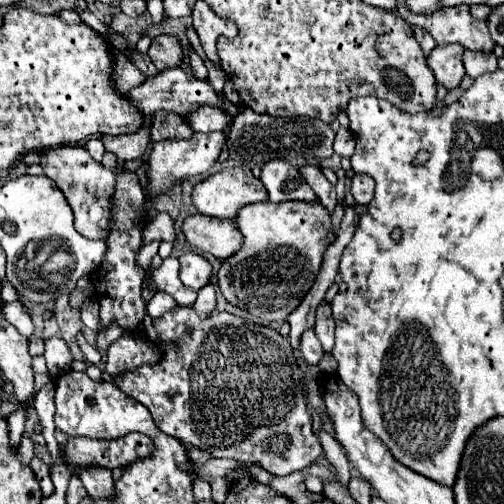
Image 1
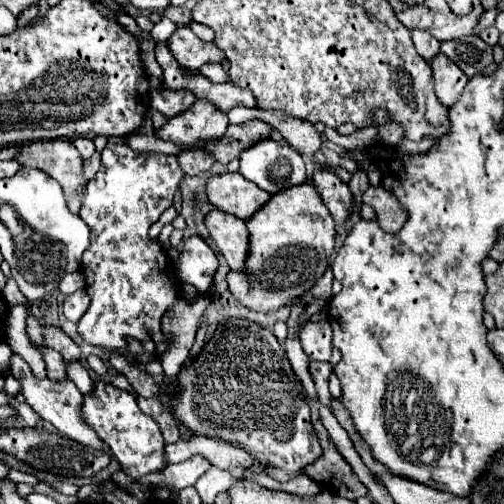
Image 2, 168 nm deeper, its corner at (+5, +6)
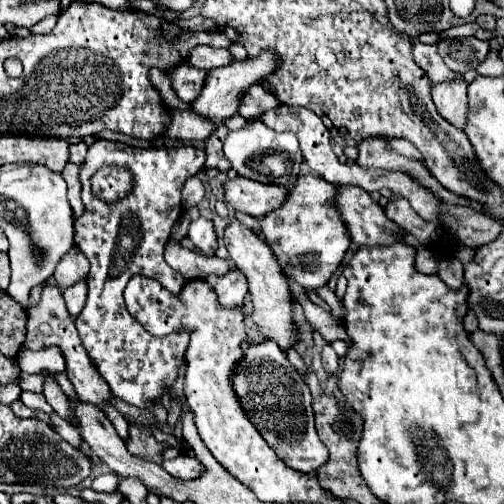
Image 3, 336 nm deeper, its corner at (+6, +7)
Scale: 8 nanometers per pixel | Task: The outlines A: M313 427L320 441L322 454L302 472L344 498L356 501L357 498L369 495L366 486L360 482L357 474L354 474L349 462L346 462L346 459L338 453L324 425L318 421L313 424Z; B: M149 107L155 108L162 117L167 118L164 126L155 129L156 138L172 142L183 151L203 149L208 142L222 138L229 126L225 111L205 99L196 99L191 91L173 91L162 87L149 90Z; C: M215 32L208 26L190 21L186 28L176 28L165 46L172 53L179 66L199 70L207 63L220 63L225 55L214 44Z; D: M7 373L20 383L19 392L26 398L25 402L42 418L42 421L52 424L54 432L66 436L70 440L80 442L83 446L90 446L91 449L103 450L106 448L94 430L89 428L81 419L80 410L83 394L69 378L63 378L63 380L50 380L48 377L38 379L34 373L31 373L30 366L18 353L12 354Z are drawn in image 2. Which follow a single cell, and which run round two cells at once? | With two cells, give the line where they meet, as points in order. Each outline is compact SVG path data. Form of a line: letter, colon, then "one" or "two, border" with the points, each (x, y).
A: one
B: two, border (197, 99), (189, 107), (167, 119)
C: two, border (188, 25), (201, 39), (212, 41)
D: one

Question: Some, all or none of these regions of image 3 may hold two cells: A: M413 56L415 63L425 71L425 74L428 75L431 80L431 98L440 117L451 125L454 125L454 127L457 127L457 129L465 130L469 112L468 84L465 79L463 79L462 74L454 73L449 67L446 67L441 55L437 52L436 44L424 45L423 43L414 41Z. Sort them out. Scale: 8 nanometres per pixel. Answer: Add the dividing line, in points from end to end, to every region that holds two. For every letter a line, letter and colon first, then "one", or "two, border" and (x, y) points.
A: two, border (458, 74), (454, 79), (442, 81), (432, 86)

